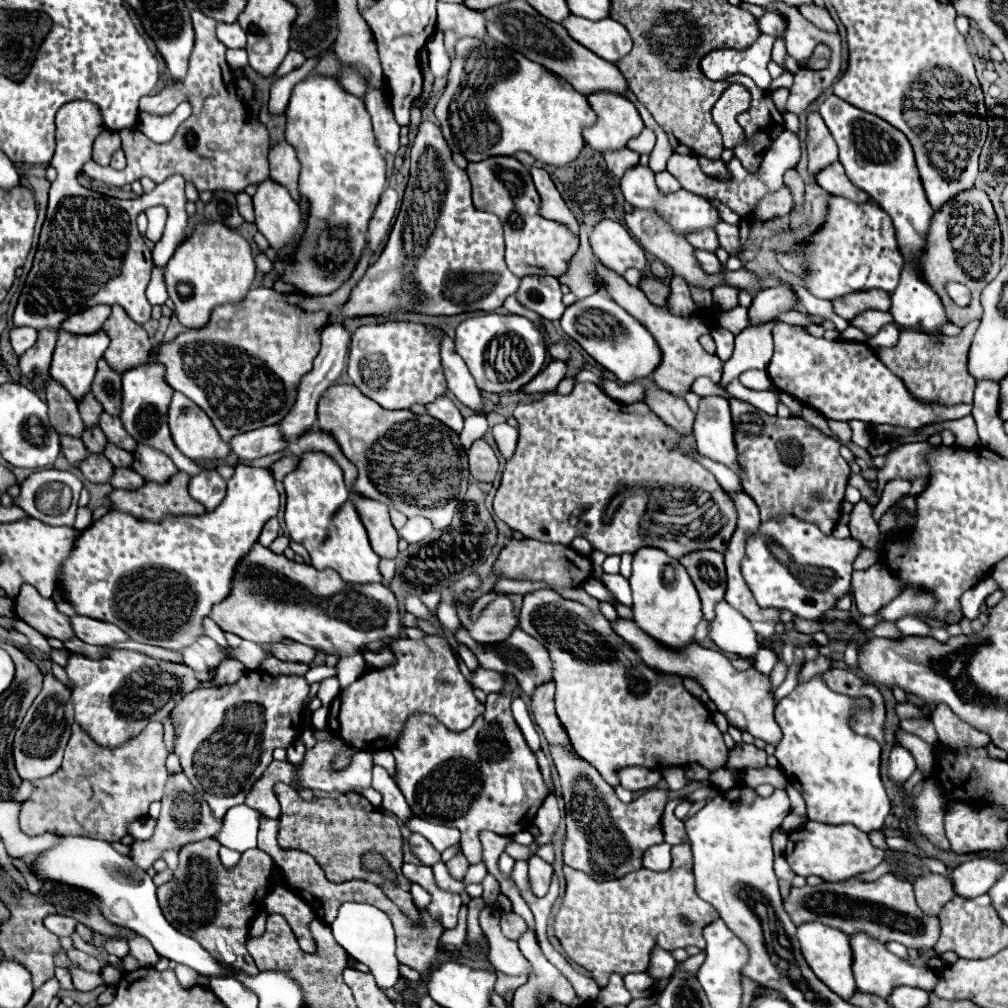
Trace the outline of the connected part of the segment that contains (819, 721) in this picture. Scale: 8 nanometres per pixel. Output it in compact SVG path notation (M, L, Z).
M816 675L814 679L798 685L776 705L776 723L782 729L780 745L776 745L778 767L784 771L790 785L794 785L806 801L808 819L818 823L852 823L864 833L876 831L890 815L890 799L880 777L880 745L874 739L862 737L852 729L852 717L860 709L870 709L872 701L866 697L848 697L834 693Z

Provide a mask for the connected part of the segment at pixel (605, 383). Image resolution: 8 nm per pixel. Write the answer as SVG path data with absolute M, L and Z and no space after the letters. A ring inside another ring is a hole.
M602 379L602 387L606 391L606 395L610 395L612 399L620 401L620 403L634 403L644 399L644 387L638 383L628 383L628 385L620 385L616 381L610 379Z

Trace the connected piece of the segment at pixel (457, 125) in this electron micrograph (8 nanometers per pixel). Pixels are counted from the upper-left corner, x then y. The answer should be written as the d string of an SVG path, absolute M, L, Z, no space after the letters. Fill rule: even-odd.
M462 37L456 43L456 59L448 73L448 85L438 99L434 113L440 121L444 139L452 151L460 151L468 161L482 161L490 155L514 155L516 151L528 151L536 161L544 165L570 165L576 161L584 149L584 127L596 123L596 113L588 105L588 99L582 93L576 93L568 81L556 77L542 65L532 63L524 55L500 45L492 39L474 39ZM482 83L494 83L486 89L482 99Z

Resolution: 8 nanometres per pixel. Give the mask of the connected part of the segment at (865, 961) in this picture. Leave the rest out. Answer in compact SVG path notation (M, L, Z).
M866 933L852 935L852 951L854 951L852 969L854 969L856 985L862 993L872 993L872 995L878 995L882 999L888 999L888 993L892 993L892 989L896 989L900 985L920 987L920 989L926 989L926 991L932 991L934 985L936 985L936 975L934 975L932 969L908 965L906 961L902 961L900 957L890 953L882 943L870 939Z

